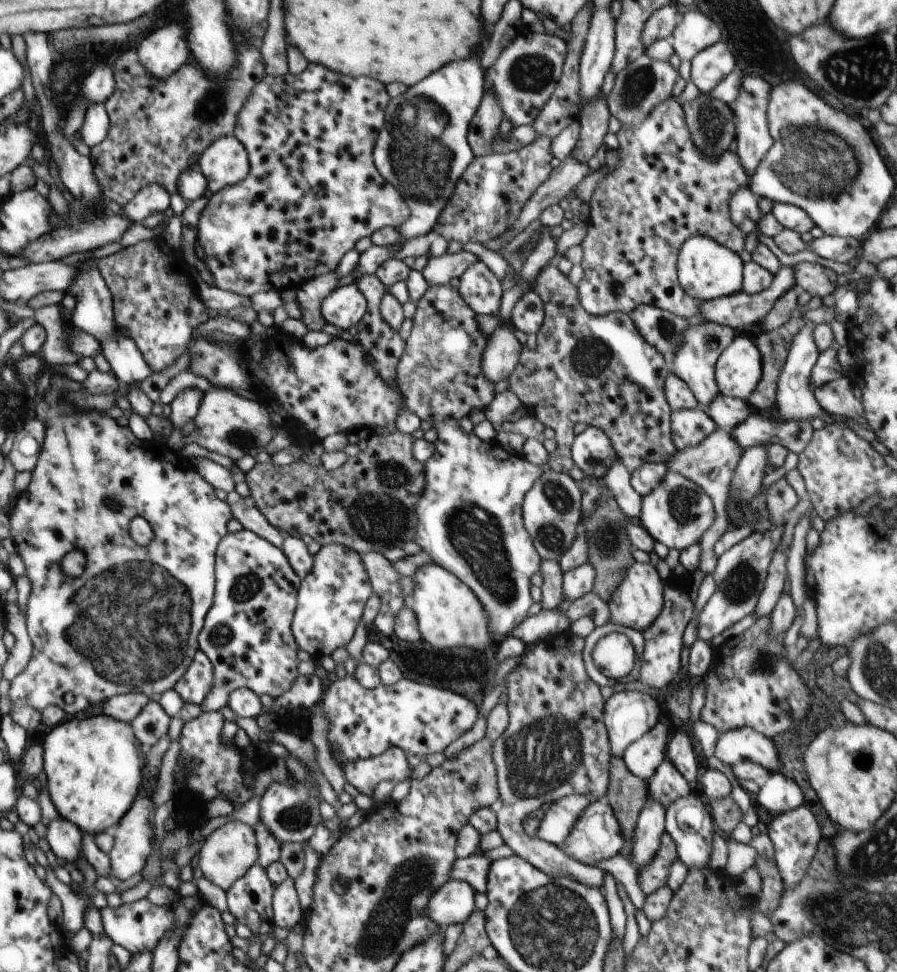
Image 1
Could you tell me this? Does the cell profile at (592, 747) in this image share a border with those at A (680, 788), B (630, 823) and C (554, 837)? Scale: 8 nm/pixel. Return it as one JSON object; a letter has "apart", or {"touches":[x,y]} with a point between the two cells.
{"A":"apart","B":{"touches":[608,777]},"C":{"touches":[569,795]}}

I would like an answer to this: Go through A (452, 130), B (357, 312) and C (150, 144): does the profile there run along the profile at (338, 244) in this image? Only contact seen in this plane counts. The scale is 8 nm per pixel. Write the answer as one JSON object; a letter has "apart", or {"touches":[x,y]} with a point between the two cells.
{"A":{"touches":[382,175]},"B":"apart","C":{"touches":[244,104]}}

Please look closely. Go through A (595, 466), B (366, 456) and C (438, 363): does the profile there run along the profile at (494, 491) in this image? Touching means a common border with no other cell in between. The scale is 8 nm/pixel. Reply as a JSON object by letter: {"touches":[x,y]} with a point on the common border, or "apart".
{"A":"apart","B":{"touches":[417,502]},"C":{"touches":[445,419]}}

